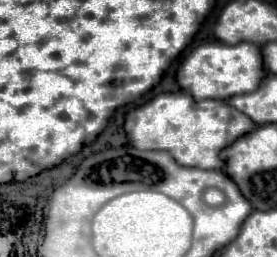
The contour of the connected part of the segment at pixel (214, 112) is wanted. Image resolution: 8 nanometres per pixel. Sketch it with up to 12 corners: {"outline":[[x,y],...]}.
{"outline":[[161,93],[125,117],[129,145],[223,169],[257,125],[227,101]]}

